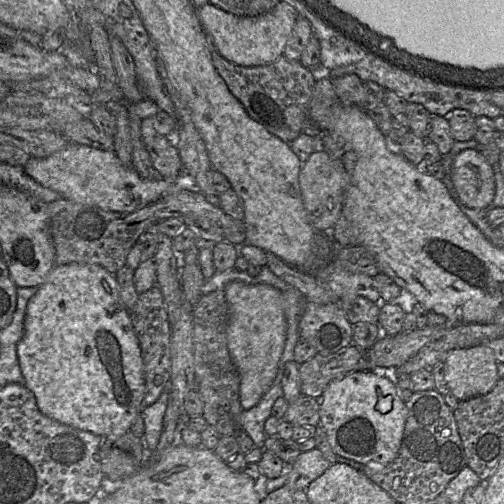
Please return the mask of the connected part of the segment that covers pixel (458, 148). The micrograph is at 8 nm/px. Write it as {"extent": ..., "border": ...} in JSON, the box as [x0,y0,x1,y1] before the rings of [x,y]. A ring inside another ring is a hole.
{"extent":[443,140,496,209],"border":[[[476,140],[456,141],[450,152],[443,156],[445,175],[449,173],[460,201],[473,209],[488,208],[495,197],[496,183],[493,166],[478,150],[479,143]]]}

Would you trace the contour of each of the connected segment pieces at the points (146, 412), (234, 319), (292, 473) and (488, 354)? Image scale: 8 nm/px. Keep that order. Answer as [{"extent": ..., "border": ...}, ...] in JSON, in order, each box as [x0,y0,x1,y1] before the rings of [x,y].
[{"extent":[142,381,170,452],"border":[[[169,381],[169,386],[162,392],[158,400],[142,409],[142,414],[144,418],[144,426],[145,426],[145,432],[144,432],[144,437],[143,437],[143,442],[144,445],[147,449],[149,449],[151,452],[156,450],[156,447],[159,443],[160,436],[163,430],[163,422],[164,422],[164,416],[169,404],[169,399],[170,399],[170,381]]]},{"extent":[225,282,287,410],"border":[[[230,282],[225,288],[228,303],[227,345],[240,375],[240,403],[244,410],[256,406],[272,387],[287,338],[282,292],[265,283]]]},{"extent":[287,449,331,490],"border":[[[319,449],[303,452],[298,459],[288,467],[287,484],[293,490],[307,490],[311,483],[323,475],[331,463],[324,457]]]},{"extent":[445,345,500,402],"border":[[[485,345],[454,349],[445,361],[446,380],[461,402],[488,394],[500,379],[494,351]]]}]

